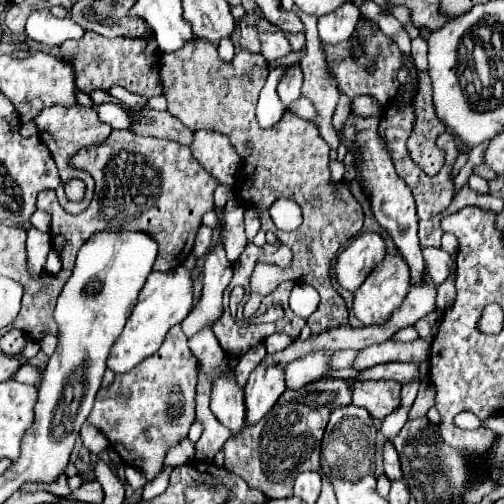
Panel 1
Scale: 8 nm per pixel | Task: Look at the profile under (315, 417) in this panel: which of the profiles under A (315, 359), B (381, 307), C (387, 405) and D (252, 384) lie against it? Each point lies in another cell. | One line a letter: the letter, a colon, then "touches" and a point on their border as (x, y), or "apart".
A: touches (304, 385)
B: apart
C: touches (351, 392)
D: touches (270, 411)

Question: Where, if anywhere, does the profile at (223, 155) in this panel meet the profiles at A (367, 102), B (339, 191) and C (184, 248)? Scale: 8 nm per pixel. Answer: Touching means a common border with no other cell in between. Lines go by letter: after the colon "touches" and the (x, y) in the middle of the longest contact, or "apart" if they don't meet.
A: apart
B: touches (232, 145)
C: touches (202, 166)

